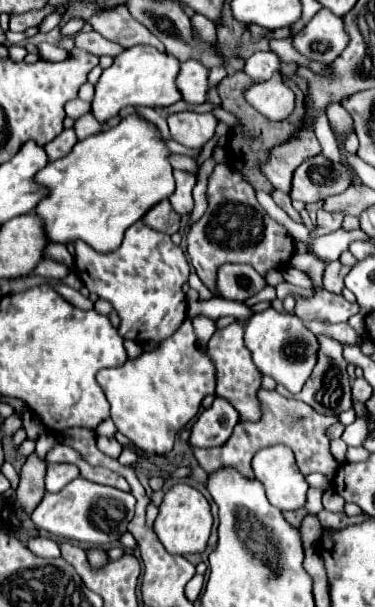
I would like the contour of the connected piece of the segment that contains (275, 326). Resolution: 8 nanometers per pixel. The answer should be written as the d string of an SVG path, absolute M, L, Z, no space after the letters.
M267 308L263 312L253 314L253 318L245 326L245 346L253 354L255 366L271 376L277 384L283 384L289 392L299 392L309 378L313 366L315 366L315 354L317 354L317 338L311 334L297 316L279 314L273 308Z

